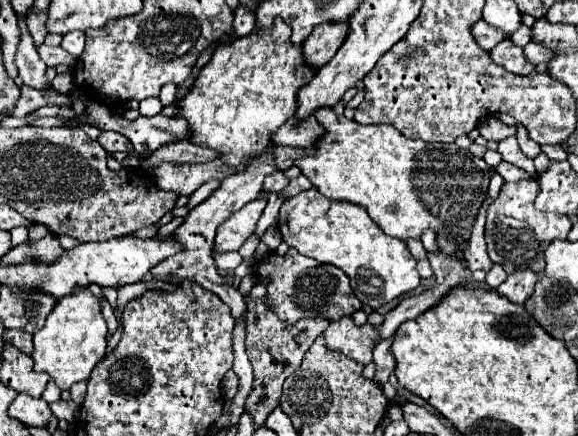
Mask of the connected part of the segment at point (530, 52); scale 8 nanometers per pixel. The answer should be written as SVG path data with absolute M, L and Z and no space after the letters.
M527 43L523 47L523 53L525 53L525 59L533 65L539 65L539 63L547 63L547 49L543 49L543 45L535 45L535 43Z

